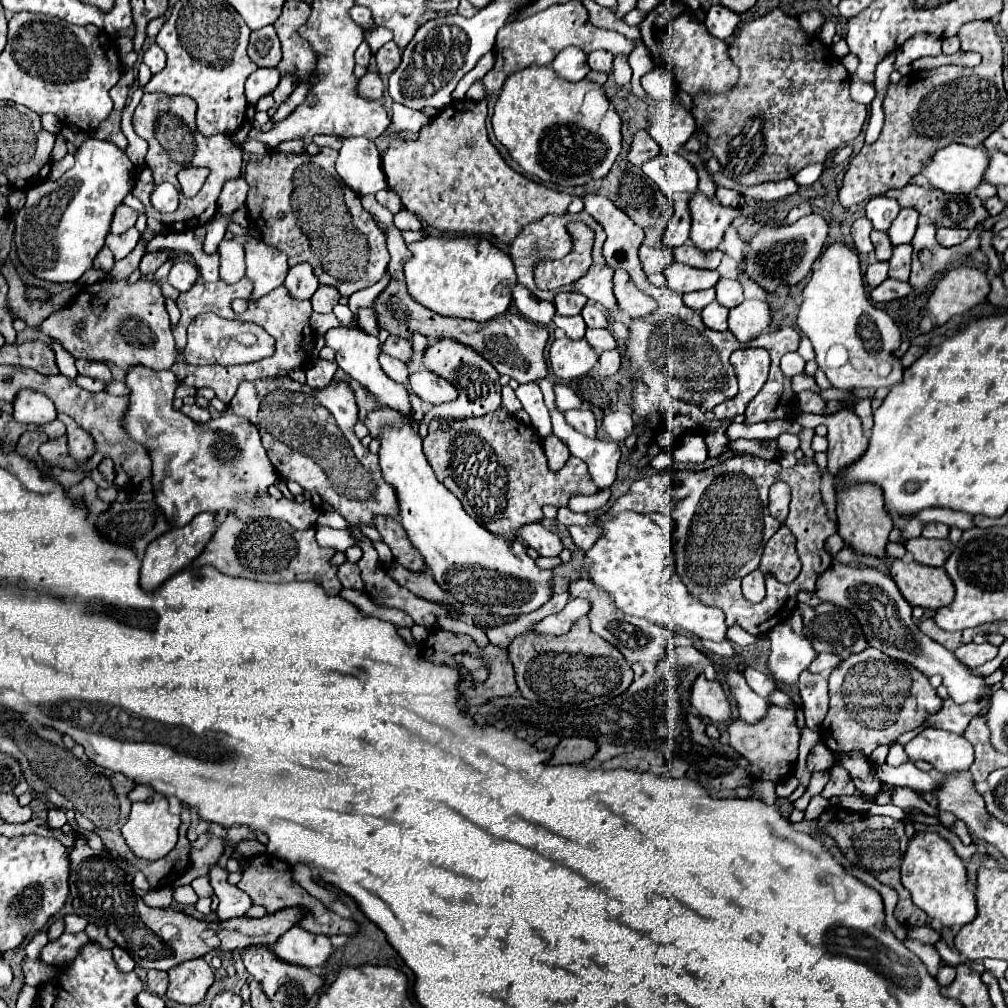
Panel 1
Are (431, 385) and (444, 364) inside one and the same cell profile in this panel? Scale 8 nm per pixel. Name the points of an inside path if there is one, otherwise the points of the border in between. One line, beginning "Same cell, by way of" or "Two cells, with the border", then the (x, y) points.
Two cells, with the border (421, 367), (450, 382), (458, 392), (457, 399), (454, 402), (431, 405), (423, 401)

